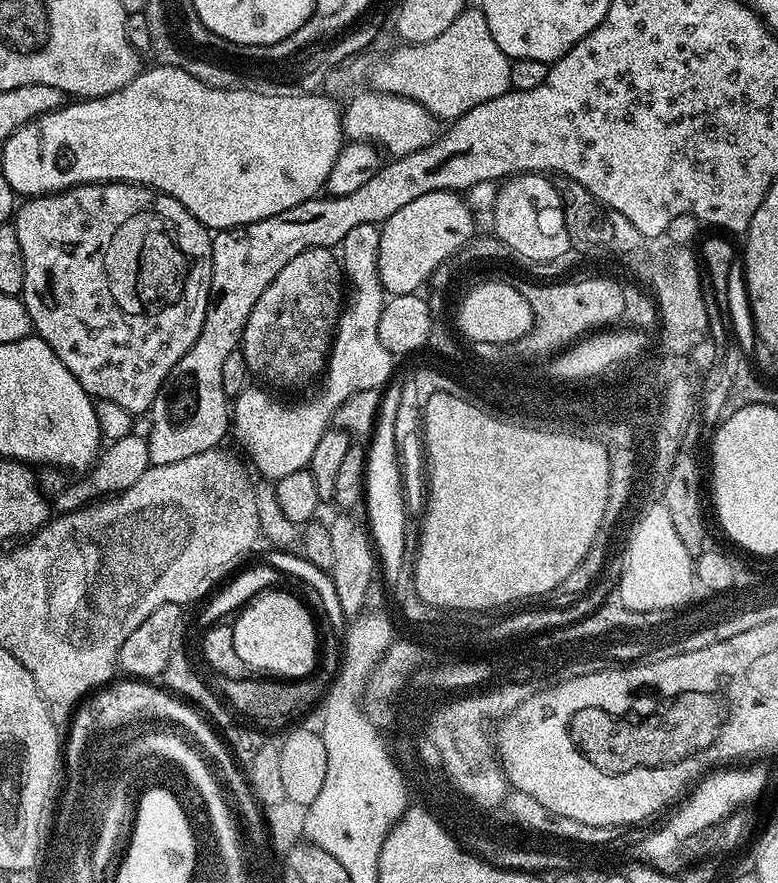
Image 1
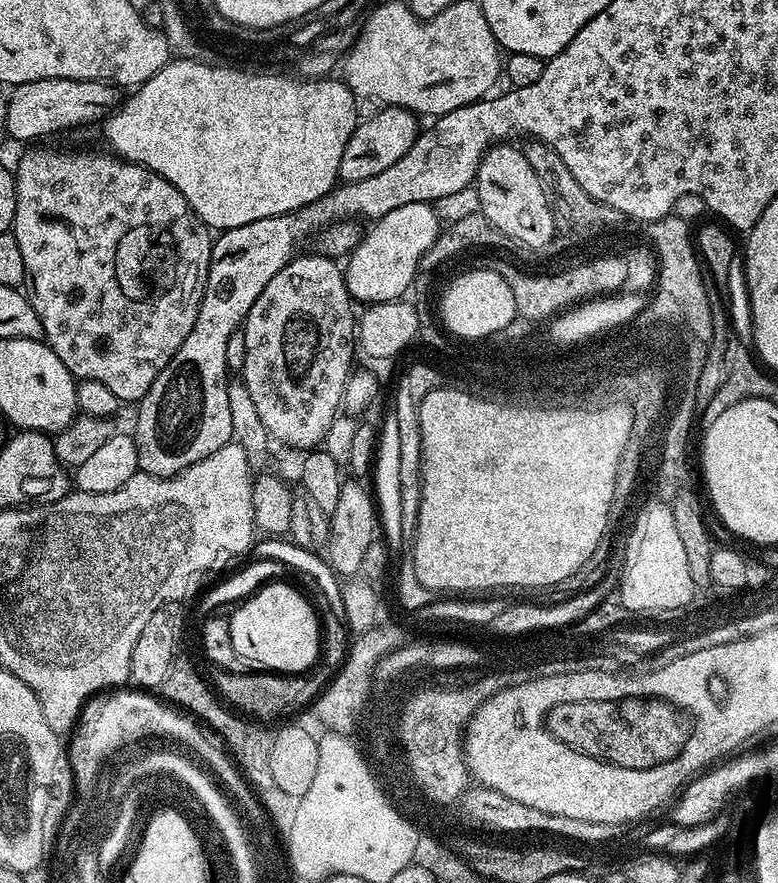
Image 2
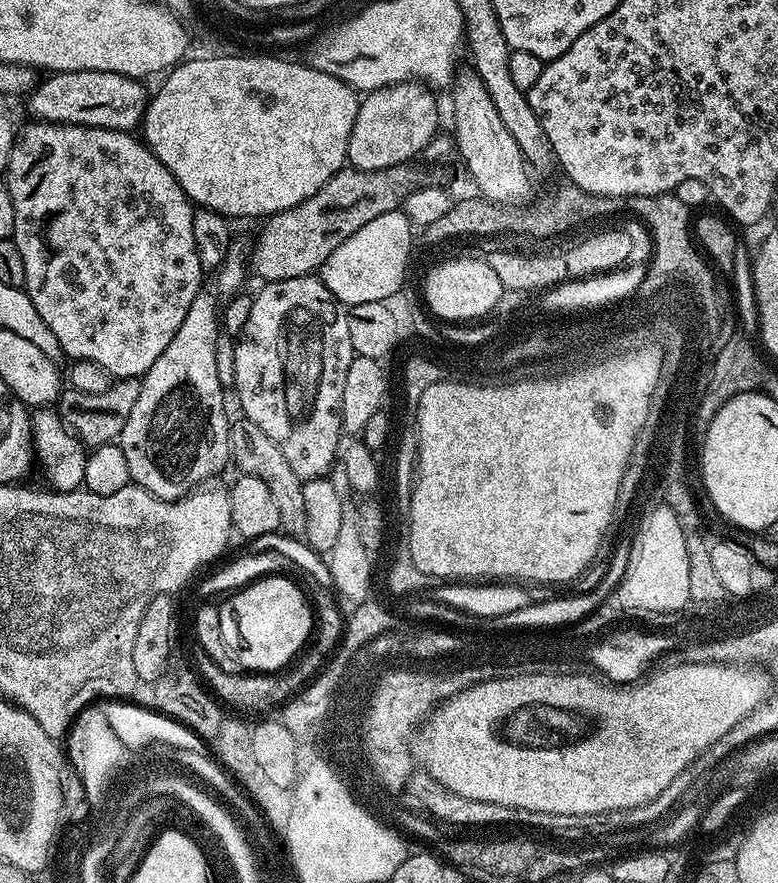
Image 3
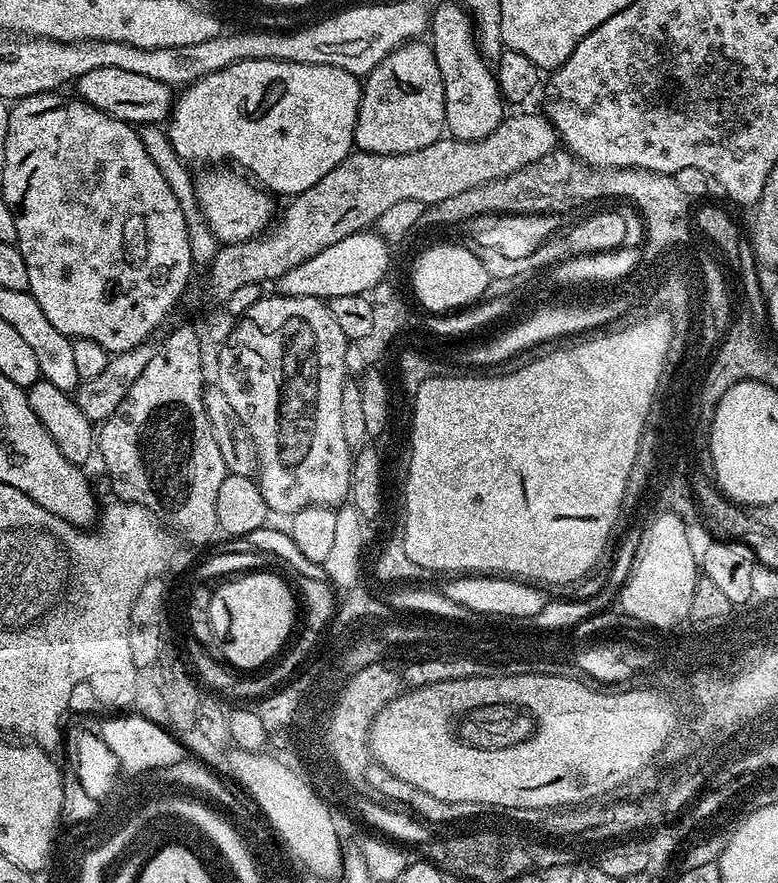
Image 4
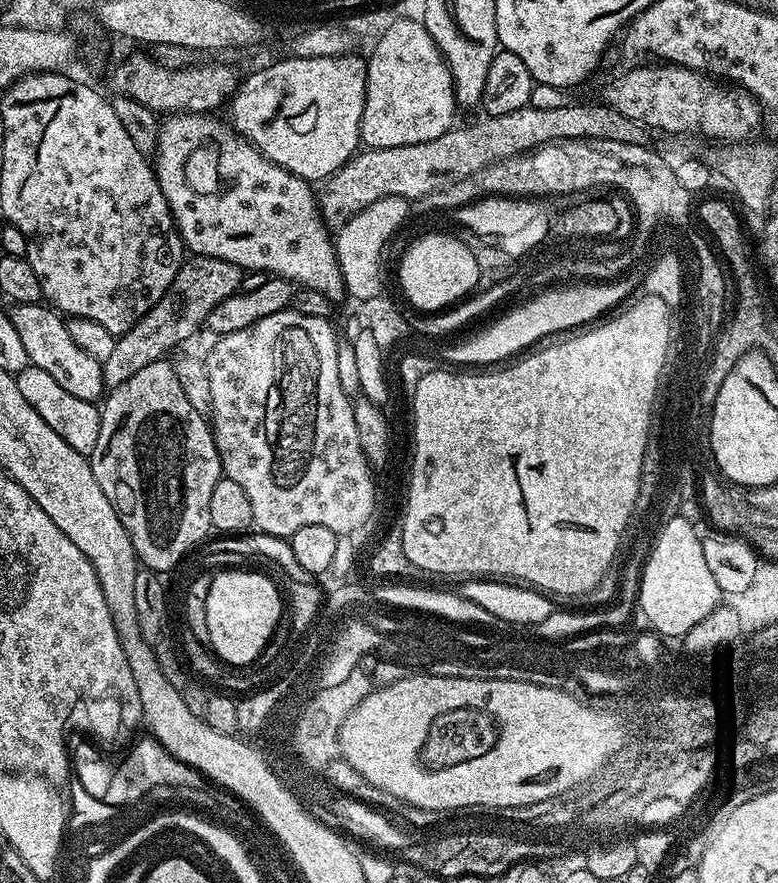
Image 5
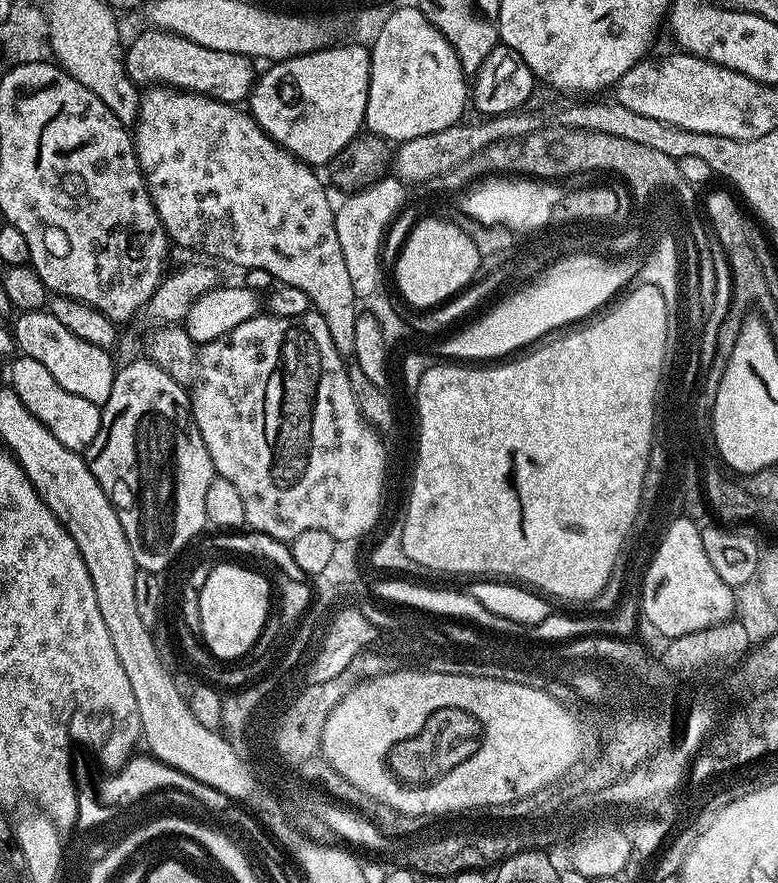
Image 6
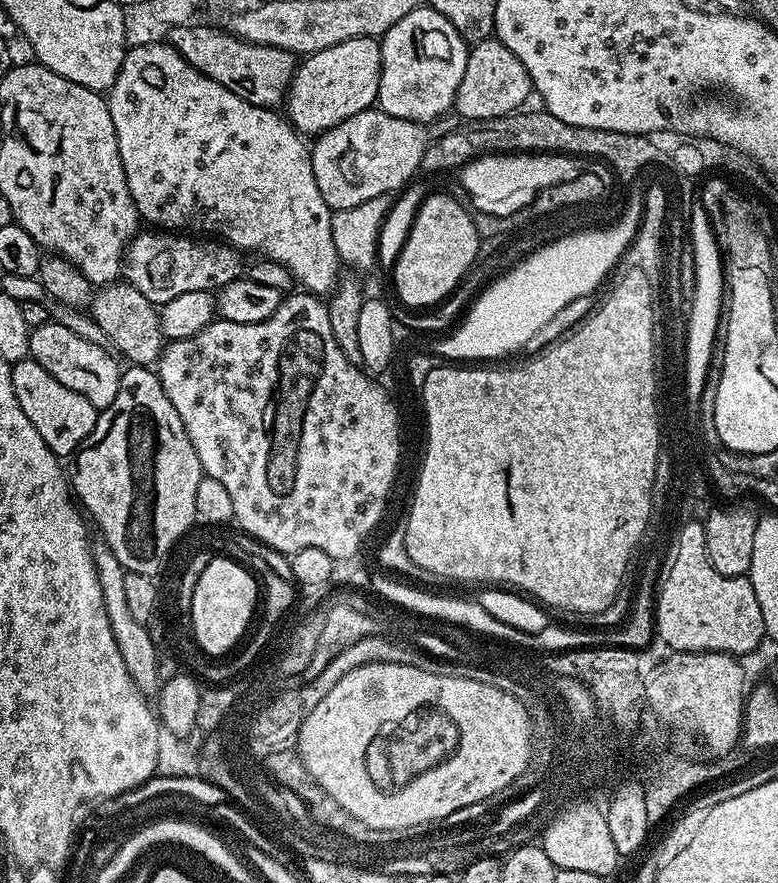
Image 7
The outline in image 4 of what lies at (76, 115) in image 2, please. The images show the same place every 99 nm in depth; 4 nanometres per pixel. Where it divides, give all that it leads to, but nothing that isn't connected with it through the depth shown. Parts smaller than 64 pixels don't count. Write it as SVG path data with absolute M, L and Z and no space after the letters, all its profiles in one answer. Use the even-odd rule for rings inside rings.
M102 66L98 70L90 70L90 74L79 76L74 81L74 92L79 99L102 110L102 114L110 114L133 126L159 125L167 121L174 103L174 92L169 85L110 66Z

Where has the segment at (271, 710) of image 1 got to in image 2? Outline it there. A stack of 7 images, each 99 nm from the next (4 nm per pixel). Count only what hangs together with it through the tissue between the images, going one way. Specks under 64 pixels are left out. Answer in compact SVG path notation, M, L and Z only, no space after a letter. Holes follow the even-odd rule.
M324 596L317 597L316 608L321 621L321 653L318 666L313 667L310 674L281 674L268 670L215 671L213 687L227 705L251 719L265 722L264 720L274 720L292 713L295 715L318 698L347 655L348 630L345 623L332 612Z

